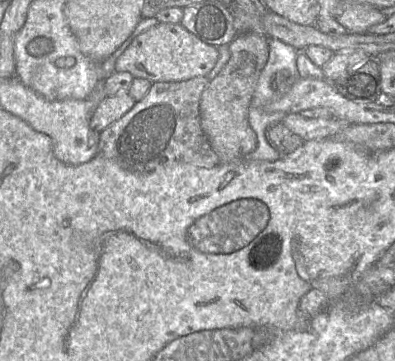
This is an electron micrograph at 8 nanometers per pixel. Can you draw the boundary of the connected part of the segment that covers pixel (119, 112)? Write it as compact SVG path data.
M129 92L106 96L93 110L90 120L91 129L100 133L130 111L135 103Z

